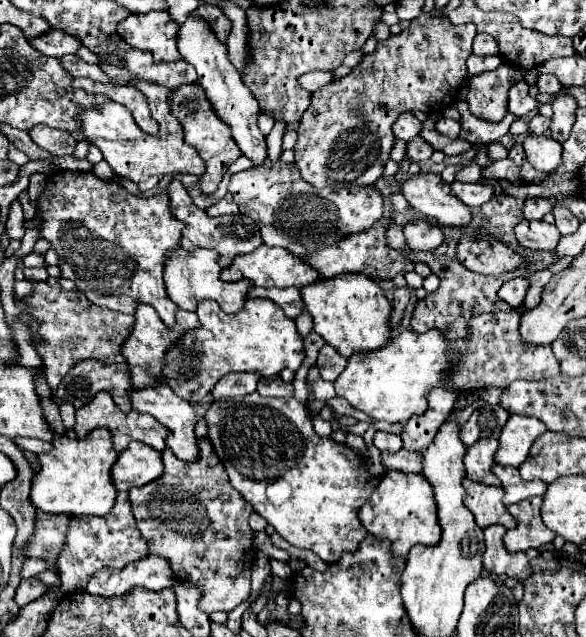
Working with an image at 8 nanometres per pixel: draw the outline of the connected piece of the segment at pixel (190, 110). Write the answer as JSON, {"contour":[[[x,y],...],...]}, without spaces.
{"contour":[[[182,85],[172,93],[170,103],[172,103],[172,115],[184,127],[184,141],[196,147],[196,151],[206,163],[206,173],[200,177],[200,189],[204,195],[212,195],[218,189],[222,175],[226,173],[226,167],[234,163],[238,157],[242,157],[240,147],[236,145],[236,141],[232,141],[232,133],[228,133],[228,125],[224,125],[224,121],[220,121],[220,117],[216,117],[216,113],[208,105],[204,89],[196,85]]]}

